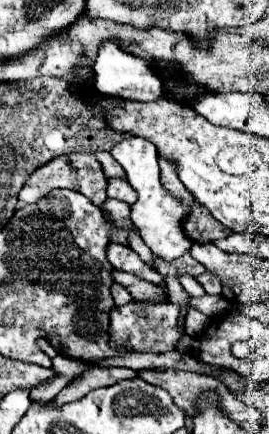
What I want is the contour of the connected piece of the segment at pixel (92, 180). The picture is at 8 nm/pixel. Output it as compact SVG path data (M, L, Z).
M71 154L71 156L59 156L59 158L53 158L51 162L47 162L45 166L41 166L39 170L35 170L31 174L31 178L25 182L25 186L21 188L19 192L19 200L23 200L25 204L33 204L37 202L41 196L49 194L53 188L73 188L73 190L79 190L81 194L85 194L93 204L101 204L107 194L105 194L105 188L107 188L107 176L103 174L103 168L101 164L97 162L95 154Z

